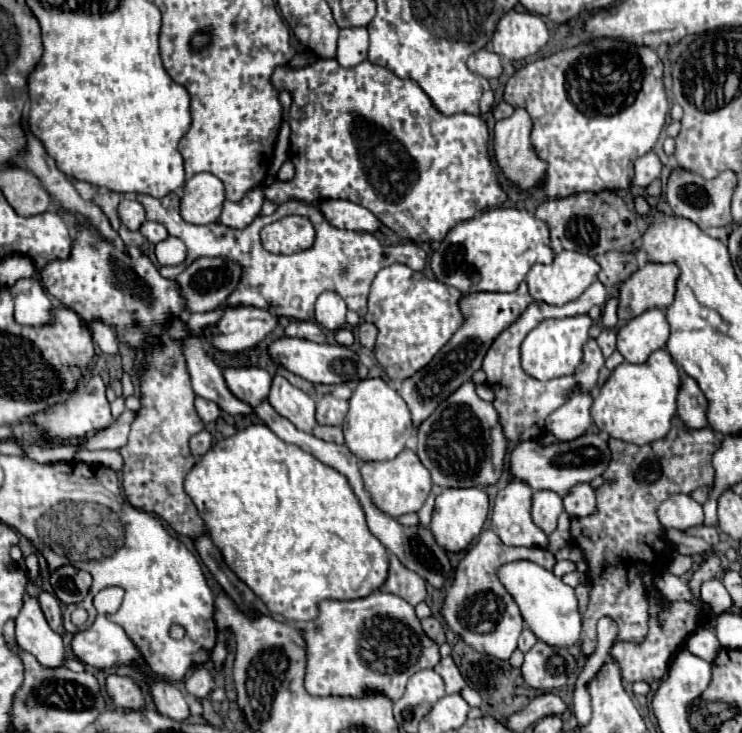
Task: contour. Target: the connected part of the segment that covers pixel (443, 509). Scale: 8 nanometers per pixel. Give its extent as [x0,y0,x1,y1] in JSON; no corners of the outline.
[431,488,489,552]

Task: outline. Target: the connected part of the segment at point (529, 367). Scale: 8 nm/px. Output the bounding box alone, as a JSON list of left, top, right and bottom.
[521,314,593,380]

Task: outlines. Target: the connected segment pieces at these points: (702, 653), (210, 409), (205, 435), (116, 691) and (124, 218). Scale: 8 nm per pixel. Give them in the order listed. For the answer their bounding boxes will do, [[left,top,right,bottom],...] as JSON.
[[685,626,721,662],[195,398,221,424],[189,430,213,456],[107,676,145,708],[119,200,145,230]]

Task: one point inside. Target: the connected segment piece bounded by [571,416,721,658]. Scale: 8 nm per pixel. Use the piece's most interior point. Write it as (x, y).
(623, 539)

